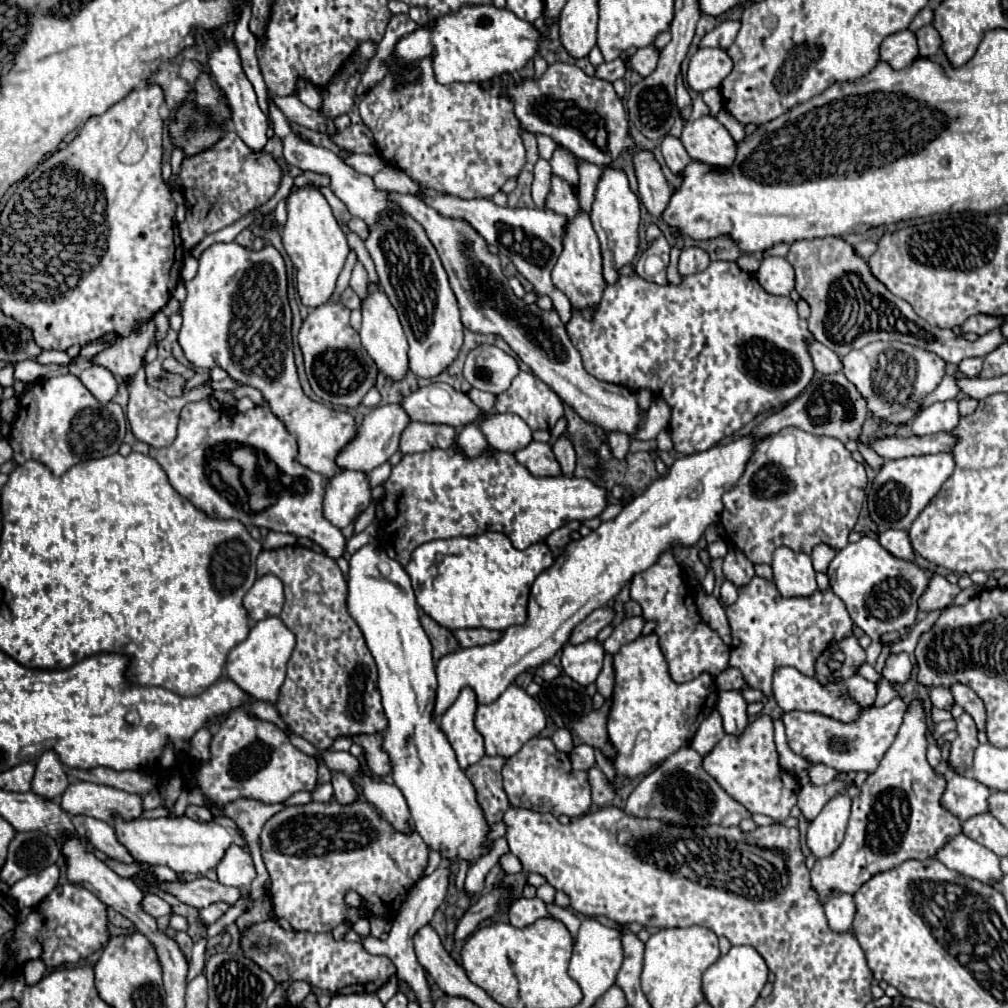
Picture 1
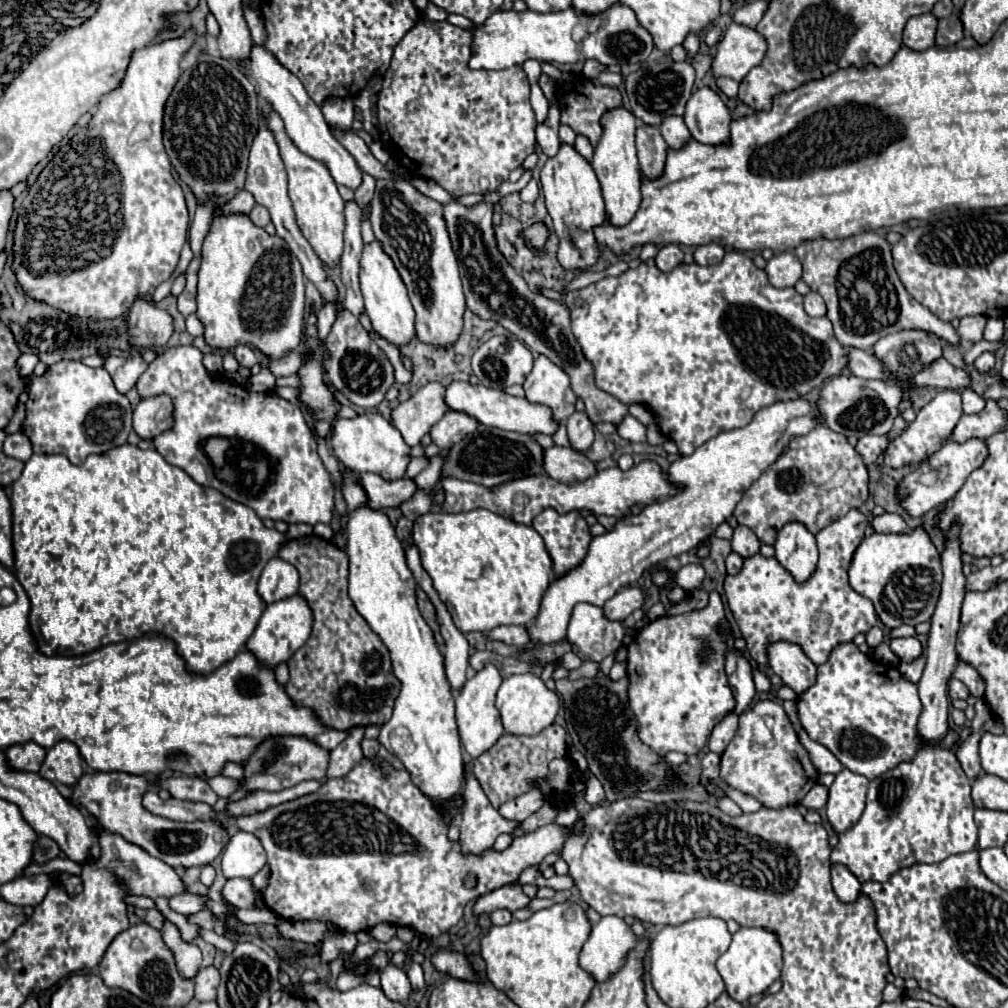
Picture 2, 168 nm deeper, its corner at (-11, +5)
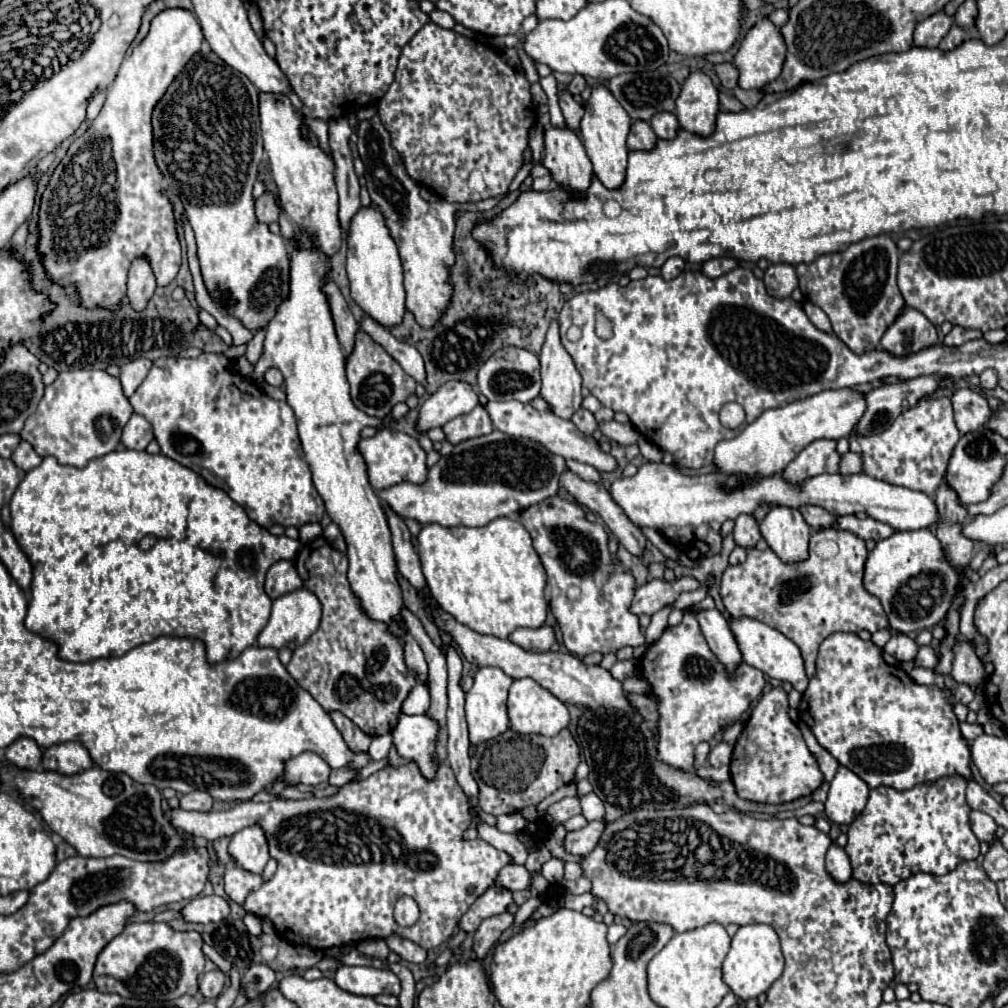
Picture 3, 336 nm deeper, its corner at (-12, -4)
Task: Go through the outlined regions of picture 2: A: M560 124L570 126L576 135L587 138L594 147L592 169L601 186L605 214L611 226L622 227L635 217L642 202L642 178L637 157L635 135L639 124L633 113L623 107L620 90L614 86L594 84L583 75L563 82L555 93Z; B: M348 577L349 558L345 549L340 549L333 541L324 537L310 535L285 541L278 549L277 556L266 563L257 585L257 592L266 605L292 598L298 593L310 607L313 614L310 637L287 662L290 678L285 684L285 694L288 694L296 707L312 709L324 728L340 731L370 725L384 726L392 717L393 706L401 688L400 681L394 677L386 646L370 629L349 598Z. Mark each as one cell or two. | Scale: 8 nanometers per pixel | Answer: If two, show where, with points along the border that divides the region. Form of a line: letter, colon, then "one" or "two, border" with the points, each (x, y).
A: two, border (622, 107), (610, 109), (601, 118), (603, 132), (594, 147)
B: two, border (276, 556), (288, 561), (297, 571), (297, 592)

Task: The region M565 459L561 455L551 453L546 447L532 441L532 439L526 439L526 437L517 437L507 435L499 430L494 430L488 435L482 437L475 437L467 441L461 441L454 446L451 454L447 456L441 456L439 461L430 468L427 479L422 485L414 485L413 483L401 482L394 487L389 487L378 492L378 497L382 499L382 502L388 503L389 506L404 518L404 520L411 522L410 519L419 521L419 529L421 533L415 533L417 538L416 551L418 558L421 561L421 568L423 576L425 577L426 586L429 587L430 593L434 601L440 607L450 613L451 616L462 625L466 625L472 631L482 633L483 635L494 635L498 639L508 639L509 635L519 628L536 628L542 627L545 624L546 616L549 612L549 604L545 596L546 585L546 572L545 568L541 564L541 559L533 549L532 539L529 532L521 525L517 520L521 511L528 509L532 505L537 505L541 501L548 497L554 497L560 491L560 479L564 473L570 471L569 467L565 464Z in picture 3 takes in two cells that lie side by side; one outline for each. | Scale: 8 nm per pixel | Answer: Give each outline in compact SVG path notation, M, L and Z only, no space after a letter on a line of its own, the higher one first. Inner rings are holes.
M494 430L488 435L461 441L454 446L451 454L441 456L439 461L430 468L427 479L422 485L401 482L378 492L378 497L404 518L419 521L419 526L435 523L443 527L483 527L498 517L518 518L521 511L532 505L537 505L548 497L554 497L560 491L560 479L564 473L570 471L561 455L551 453L546 447L526 439L507 435Z
M498 517L483 527L443 527L435 523L419 527L416 551L426 586L434 601L462 625L483 635L508 639L519 628L545 624L549 604L545 596L546 572L533 549L529 532L516 518Z

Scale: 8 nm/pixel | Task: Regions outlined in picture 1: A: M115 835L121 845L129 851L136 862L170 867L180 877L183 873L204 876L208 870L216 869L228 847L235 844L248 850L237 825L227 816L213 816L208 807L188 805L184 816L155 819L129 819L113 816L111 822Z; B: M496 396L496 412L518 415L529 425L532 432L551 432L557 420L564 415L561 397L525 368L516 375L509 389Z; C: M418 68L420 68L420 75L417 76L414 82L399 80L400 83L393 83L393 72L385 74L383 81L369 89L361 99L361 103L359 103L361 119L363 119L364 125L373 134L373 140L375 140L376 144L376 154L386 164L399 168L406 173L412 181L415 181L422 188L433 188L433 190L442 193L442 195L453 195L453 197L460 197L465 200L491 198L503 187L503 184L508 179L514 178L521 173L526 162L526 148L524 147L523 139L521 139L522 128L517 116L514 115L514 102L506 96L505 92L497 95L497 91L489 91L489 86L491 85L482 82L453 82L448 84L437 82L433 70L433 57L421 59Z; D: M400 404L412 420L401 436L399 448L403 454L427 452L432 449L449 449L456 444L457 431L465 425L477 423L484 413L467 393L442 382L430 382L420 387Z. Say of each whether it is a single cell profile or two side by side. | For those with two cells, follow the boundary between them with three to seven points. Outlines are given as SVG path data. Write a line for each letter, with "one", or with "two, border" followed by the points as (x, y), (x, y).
A: two, border (184, 816), (200, 822), (206, 822), (213, 818)
B: one
C: one
D: two, border (412, 421), (444, 423), (458, 429)

